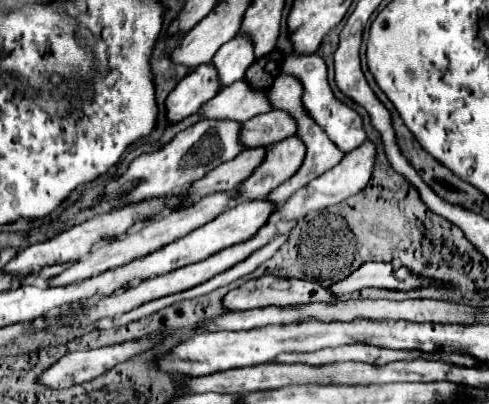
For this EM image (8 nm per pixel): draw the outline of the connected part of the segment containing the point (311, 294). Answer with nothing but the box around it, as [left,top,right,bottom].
[223,276,339,310]

